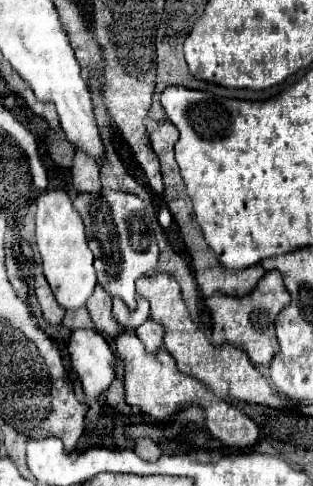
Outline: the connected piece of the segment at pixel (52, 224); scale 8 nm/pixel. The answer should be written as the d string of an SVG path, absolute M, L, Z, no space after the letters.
M44 191L36 199L36 247L42 257L44 277L60 307L80 309L96 287L96 273L92 267L92 251L88 247L80 215L74 211L70 197L64 191Z

